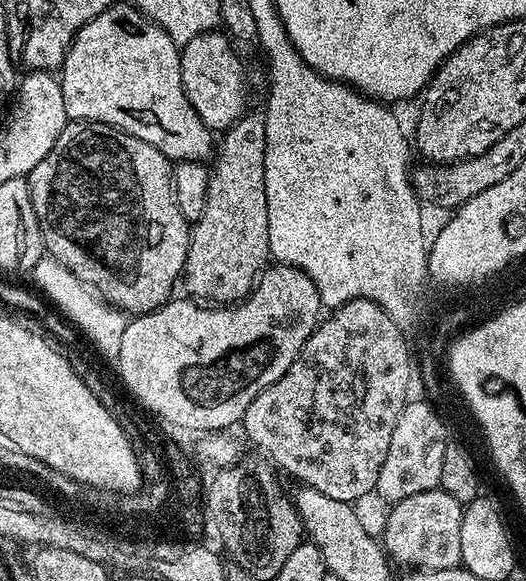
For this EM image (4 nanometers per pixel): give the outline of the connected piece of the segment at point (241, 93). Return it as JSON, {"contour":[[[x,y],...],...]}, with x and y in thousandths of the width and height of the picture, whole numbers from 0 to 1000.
{"contour":[[[401,50],[365,64],[365,71],[344,76],[342,81],[346,138],[357,174],[365,188],[373,188],[380,208],[388,208],[388,215],[409,229],[428,227],[470,189],[468,157],[460,151],[460,122],[452,117],[451,98],[437,90],[433,69],[437,67],[420,52]]]}

